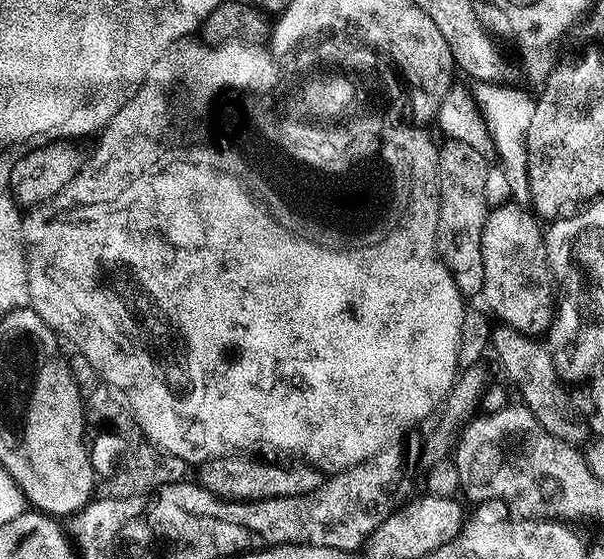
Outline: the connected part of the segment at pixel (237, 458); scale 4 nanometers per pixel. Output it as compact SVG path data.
M237 453L208 459L199 464L198 482L211 495L226 499L229 503L253 503L278 497L302 497L314 493L324 484L325 472L303 461L275 463L272 459L255 459L252 453Z

